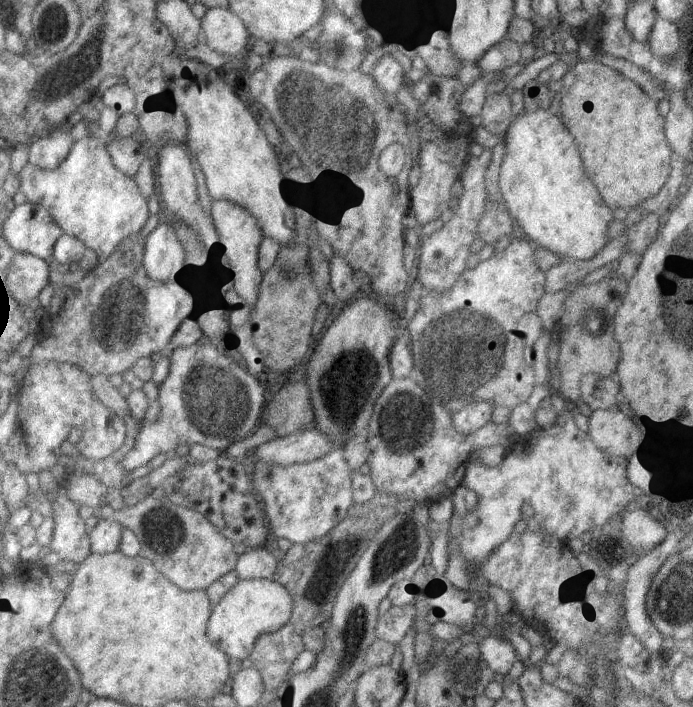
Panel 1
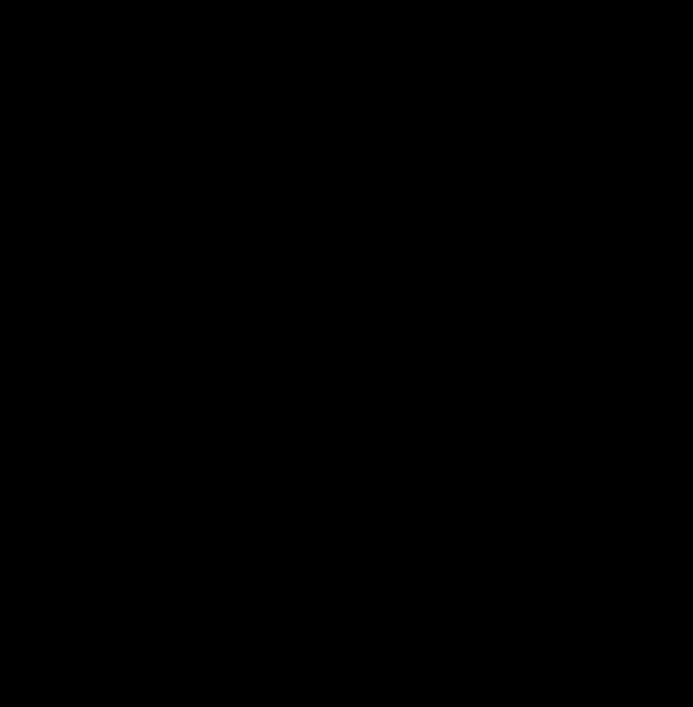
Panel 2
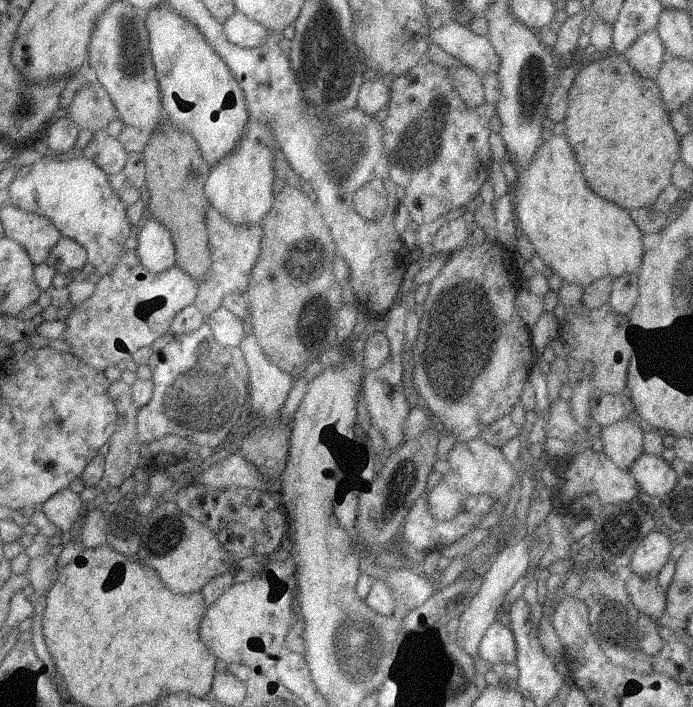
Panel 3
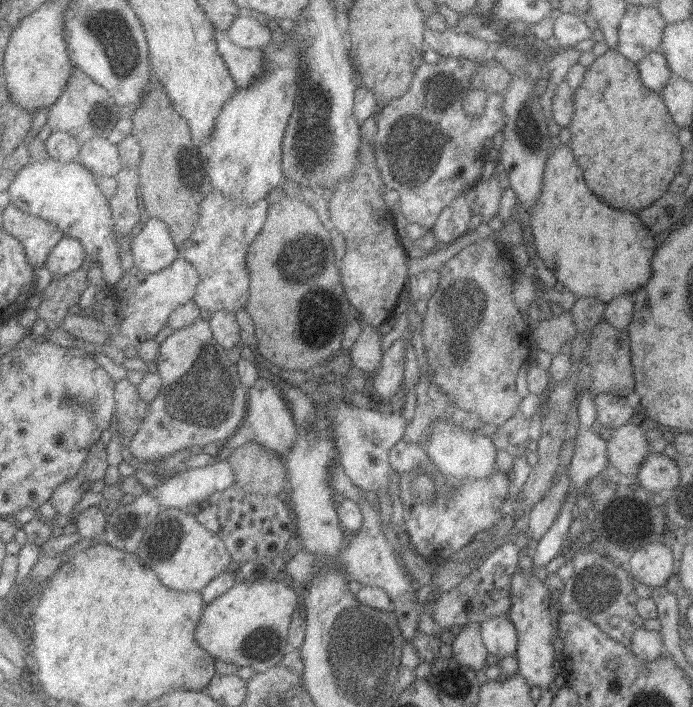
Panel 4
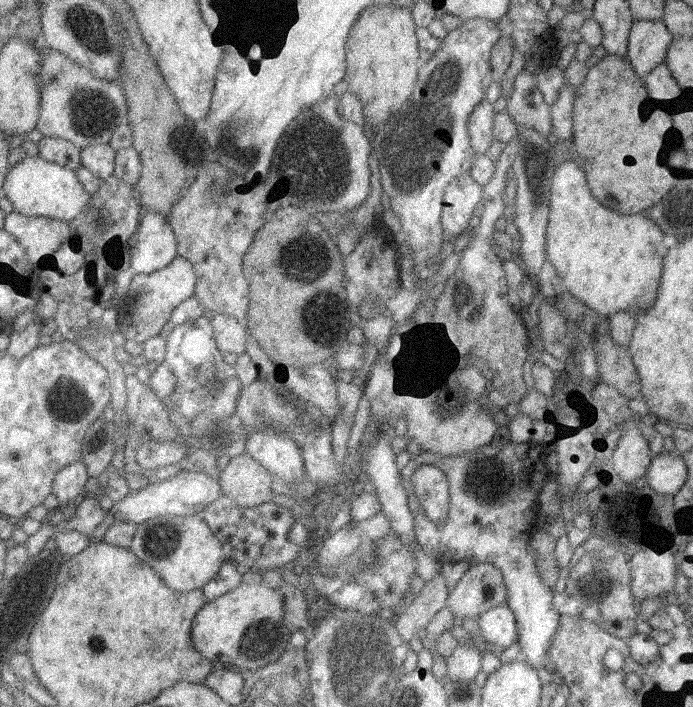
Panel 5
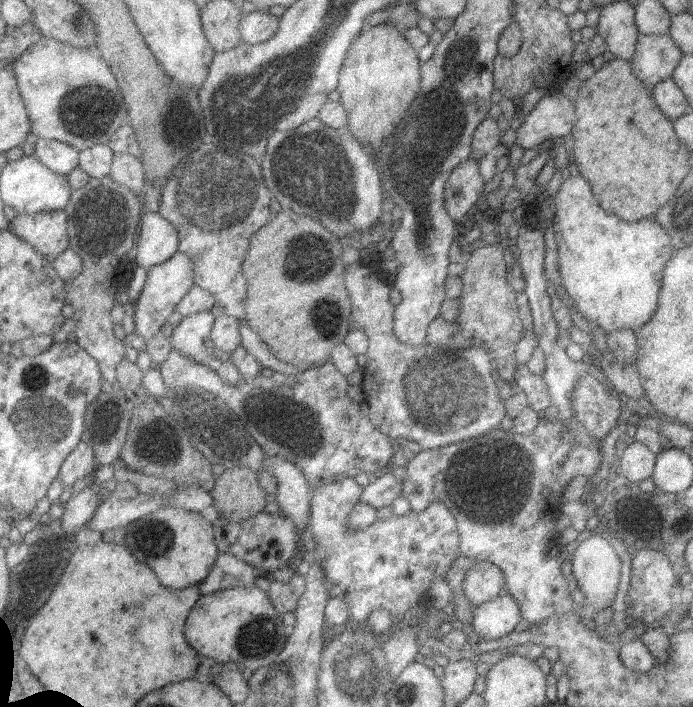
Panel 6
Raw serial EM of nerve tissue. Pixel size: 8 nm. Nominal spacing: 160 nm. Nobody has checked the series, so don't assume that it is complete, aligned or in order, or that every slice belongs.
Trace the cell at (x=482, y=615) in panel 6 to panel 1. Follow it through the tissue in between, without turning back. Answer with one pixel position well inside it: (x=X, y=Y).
(x=498, y=653)

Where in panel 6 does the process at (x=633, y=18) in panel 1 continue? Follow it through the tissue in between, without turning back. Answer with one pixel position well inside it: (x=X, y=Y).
(x=668, y=96)

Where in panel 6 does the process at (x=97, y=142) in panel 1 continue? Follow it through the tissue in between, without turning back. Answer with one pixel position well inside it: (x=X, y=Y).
(x=27, y=186)

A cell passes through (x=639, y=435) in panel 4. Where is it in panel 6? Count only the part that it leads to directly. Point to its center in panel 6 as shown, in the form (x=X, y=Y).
(x=636, y=461)

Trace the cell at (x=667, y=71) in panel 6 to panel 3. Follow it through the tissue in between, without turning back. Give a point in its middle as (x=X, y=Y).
(x=640, y=10)

